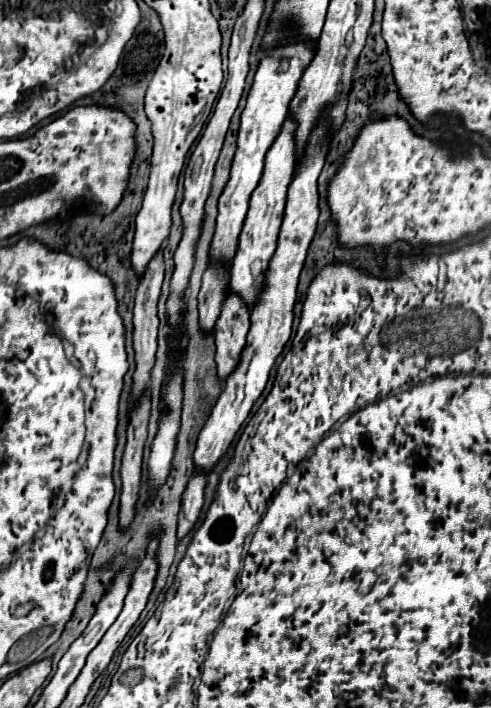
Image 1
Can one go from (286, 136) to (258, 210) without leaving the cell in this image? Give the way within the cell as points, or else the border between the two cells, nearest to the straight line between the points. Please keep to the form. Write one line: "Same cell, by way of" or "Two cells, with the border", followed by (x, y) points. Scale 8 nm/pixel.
Same cell, by way of (262, 199)

